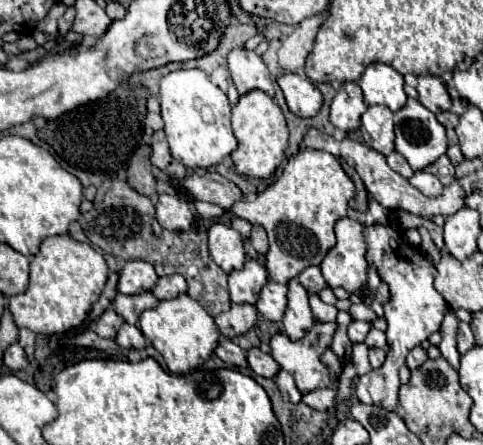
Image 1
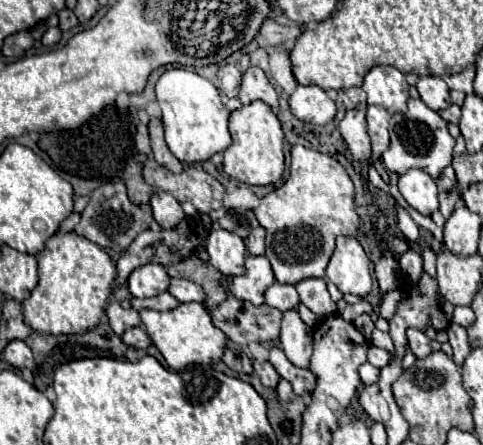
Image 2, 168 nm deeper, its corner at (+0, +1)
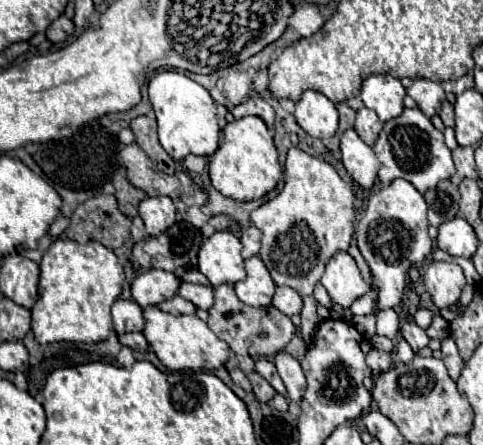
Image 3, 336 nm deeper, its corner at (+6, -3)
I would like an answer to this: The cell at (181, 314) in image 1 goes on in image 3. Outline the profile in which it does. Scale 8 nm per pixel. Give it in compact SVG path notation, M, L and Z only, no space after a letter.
M146 307L144 309L144 337L148 339L151 350L158 355L160 363L168 371L180 371L180 369L218 369L226 363L230 347L216 337L216 333L198 317L198 315L180 315L174 317L170 313L160 311L158 307Z

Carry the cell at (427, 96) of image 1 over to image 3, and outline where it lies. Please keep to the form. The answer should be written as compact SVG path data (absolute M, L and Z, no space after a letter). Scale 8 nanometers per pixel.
M416 79L412 87L408 87L408 95L418 103L422 113L426 117L432 117L440 111L442 103L446 101L446 93L440 83L434 83L430 79Z

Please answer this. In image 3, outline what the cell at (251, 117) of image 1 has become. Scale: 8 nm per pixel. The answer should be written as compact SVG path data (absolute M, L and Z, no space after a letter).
M254 115L226 123L226 127L222 129L222 143L218 151L210 155L208 173L210 173L212 185L222 195L232 197L236 201L252 201L270 193L278 185L282 177L282 169L280 169L278 153L266 123Z

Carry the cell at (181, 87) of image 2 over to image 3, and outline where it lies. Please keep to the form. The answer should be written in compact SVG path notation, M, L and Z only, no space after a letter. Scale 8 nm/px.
M158 71L148 83L148 95L156 113L160 145L174 161L182 161L186 155L210 157L218 149L220 125L216 103L202 85L176 71Z

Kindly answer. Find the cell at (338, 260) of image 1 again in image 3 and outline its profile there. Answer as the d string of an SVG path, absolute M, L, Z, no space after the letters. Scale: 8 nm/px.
M346 251L330 257L320 283L326 287L330 299L342 307L350 307L354 299L368 293L368 285L364 283L356 261Z

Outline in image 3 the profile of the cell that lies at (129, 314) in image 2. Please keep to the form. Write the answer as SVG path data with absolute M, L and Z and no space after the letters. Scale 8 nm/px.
M118 299L112 305L112 327L118 335L126 331L142 331L144 329L144 317L142 317L142 307L136 305L134 301L124 301Z

